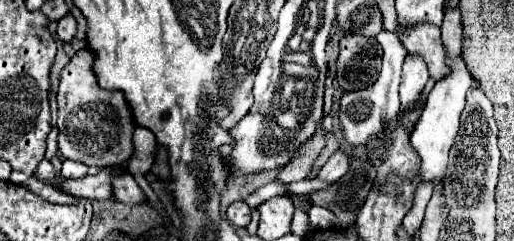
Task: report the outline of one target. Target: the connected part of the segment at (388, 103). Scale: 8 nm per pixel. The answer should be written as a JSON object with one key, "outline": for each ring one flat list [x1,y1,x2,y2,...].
{"outline":[[385,29,375,39,383,47,383,71,381,71,379,79,375,81,375,85,367,87,365,91,345,93,339,101,339,105,341,105,339,119,343,125,343,135,351,145,367,145,371,135,377,135,383,129,383,125,387,121,391,121,399,111,399,77,401,77,401,65,407,55,407,49,397,39,395,33,385,31]]}

